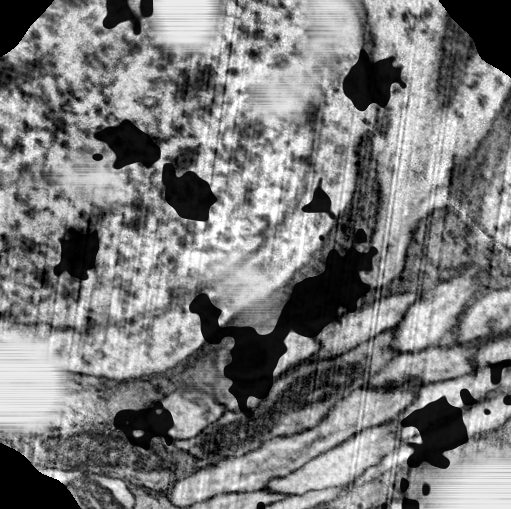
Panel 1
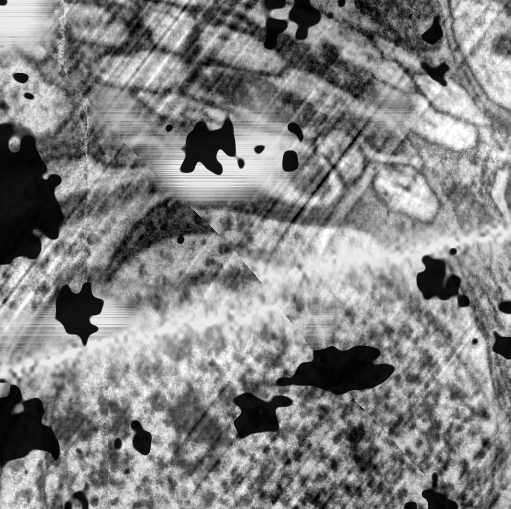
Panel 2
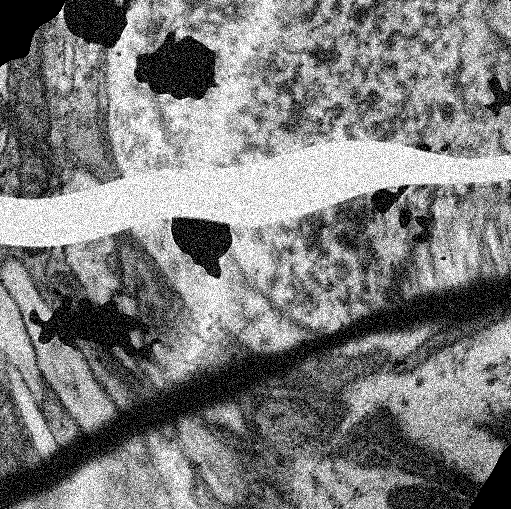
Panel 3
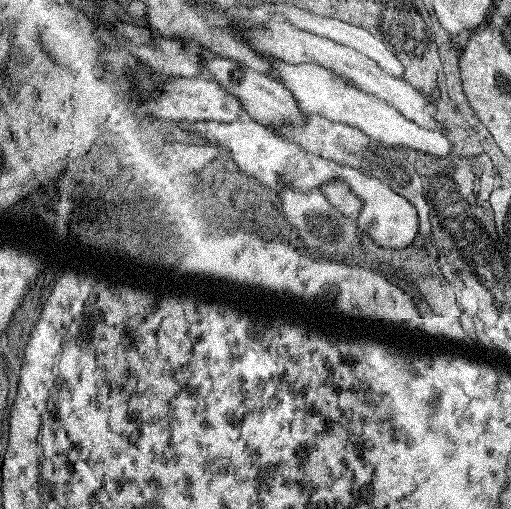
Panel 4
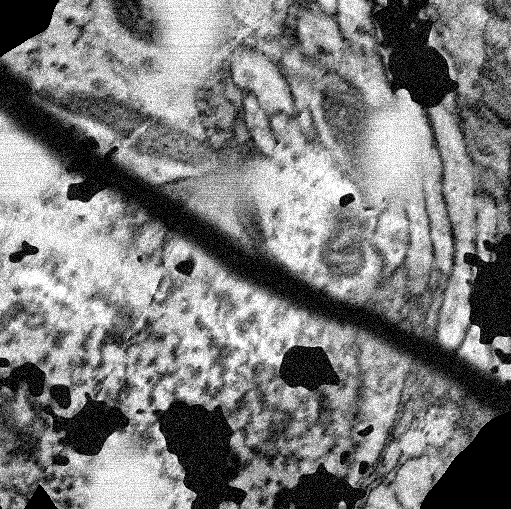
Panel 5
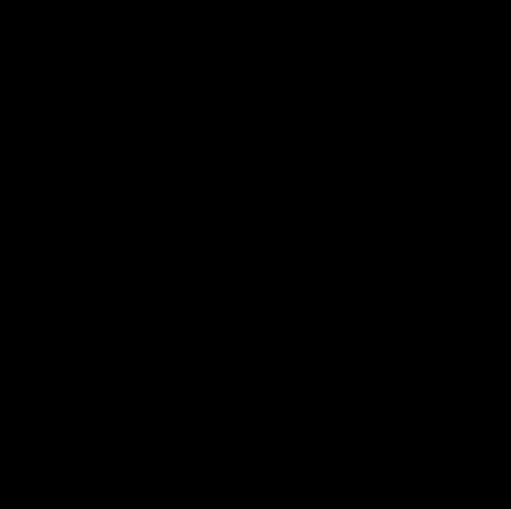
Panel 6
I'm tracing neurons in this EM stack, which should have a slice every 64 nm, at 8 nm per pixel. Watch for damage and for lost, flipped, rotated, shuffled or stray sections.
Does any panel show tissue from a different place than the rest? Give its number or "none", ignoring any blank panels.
none

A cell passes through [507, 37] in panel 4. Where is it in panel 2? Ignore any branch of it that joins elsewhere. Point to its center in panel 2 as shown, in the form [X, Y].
[508, 17]

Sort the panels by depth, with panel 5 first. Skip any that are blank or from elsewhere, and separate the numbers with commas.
5, 2, 1, 3, 4

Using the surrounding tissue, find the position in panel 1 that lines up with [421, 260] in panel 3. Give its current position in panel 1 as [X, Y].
[232, 103]

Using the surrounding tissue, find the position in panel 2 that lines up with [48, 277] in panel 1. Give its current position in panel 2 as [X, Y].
[412, 375]

